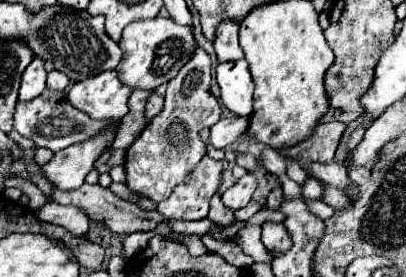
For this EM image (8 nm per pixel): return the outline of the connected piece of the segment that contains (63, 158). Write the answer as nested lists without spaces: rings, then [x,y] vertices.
[[[117,122],[111,130],[99,134],[99,138],[91,138],[87,142],[73,144],[53,154],[53,158],[41,166],[41,174],[59,190],[75,190],[85,182],[85,176],[93,170],[95,160],[101,156],[103,146],[113,140]]]

